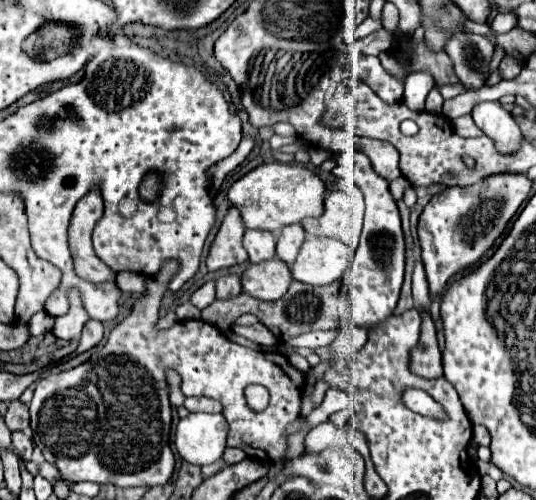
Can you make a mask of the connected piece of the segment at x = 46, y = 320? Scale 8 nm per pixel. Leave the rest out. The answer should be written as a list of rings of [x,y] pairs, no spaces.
[[[39,311],[29,319],[27,327],[31,335],[43,335],[53,329],[53,323],[55,323],[55,317],[51,317],[47,311]]]

